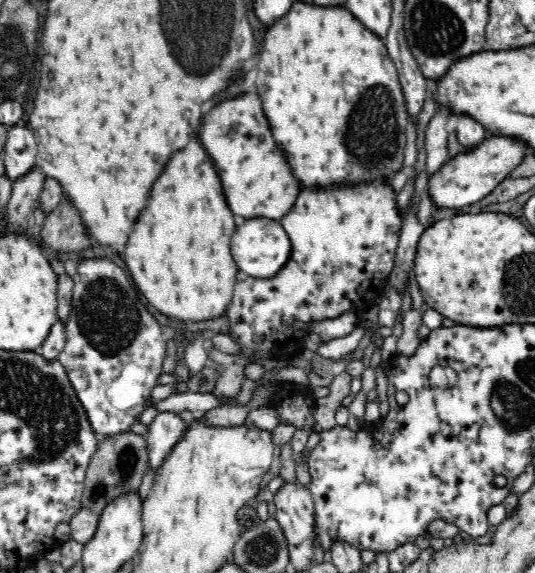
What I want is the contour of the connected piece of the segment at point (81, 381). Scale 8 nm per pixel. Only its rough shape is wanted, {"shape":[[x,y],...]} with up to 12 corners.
{"shape":[[110,260],[73,278],[64,366],[99,440],[132,433],[166,359]]}

